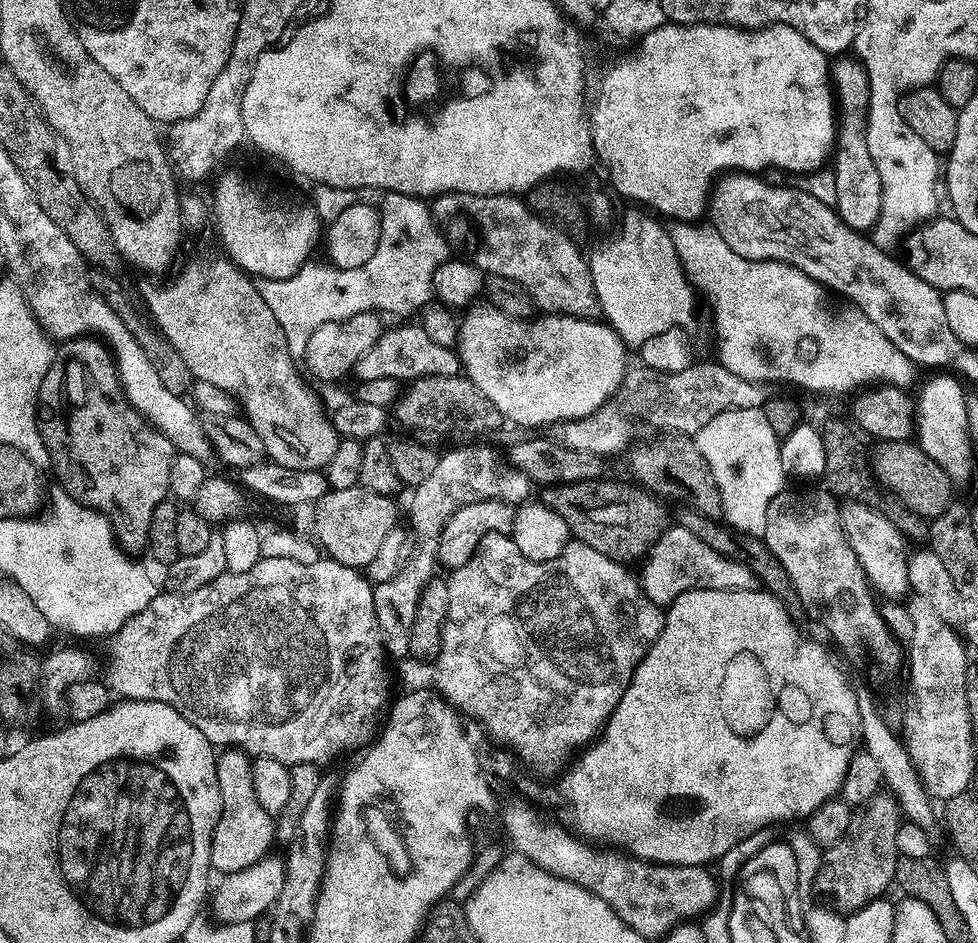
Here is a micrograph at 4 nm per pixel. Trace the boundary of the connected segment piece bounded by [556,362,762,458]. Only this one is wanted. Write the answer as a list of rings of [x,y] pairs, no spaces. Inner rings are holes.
[[[694,362],[688,369],[681,372],[660,372],[645,366],[629,367],[624,373],[624,381],[610,399],[605,400],[589,415],[576,420],[563,421],[559,425],[557,429],[559,432],[556,434],[557,441],[564,448],[573,449],[576,452],[594,453],[607,458],[610,454],[618,454],[627,450],[628,443],[632,440],[632,416],[636,420],[653,420],[660,428],[673,428],[674,433],[692,438],[698,430],[702,430],[702,426],[706,426],[706,422],[710,422],[710,418],[726,410],[761,407],[761,385],[757,381],[740,378],[738,374],[726,370],[726,366],[718,362],[711,363]]]

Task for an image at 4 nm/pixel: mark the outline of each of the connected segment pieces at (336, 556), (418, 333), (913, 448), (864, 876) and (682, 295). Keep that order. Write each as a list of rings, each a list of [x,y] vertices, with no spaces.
[[[359,486],[325,491],[314,504],[317,536],[315,539],[319,547],[342,566],[357,570],[367,569],[368,564],[374,560],[374,554],[382,550],[386,534],[390,534],[390,530],[397,527],[396,502],[393,497],[383,496]]]
[[[415,323],[404,324],[401,328],[381,331],[378,342],[358,358],[354,369],[356,380],[363,382],[374,378],[394,378],[401,382],[419,380],[421,376],[458,376],[461,375],[460,357],[453,349],[438,346],[426,330]]]
[[[911,439],[881,440],[875,446],[877,448],[873,447],[870,452],[872,475],[876,477],[881,488],[897,500],[901,500],[911,512],[925,518],[935,518],[943,514],[948,505],[953,503],[952,480],[946,474],[946,470],[942,470],[942,466],[938,466],[938,462],[934,462],[934,458],[930,458],[930,454],[926,454],[926,450],[920,448],[919,443]]]
[[[877,794],[859,809],[858,814],[853,815],[846,834],[837,844],[831,845],[823,853],[819,861],[819,868],[814,879],[814,888],[817,888],[830,903],[837,913],[851,914],[866,906],[872,900],[879,900],[885,895],[888,887],[893,887],[896,879],[896,861],[898,853],[895,846],[895,838],[902,821],[900,807],[896,805],[896,799],[891,794]]]
[[[644,210],[628,212],[620,226],[620,233],[609,244],[604,244],[593,256],[590,256],[592,284],[595,286],[599,307],[604,308],[603,316],[612,329],[620,335],[629,349],[639,350],[648,338],[676,325],[687,325],[692,316],[692,295],[694,289],[688,282],[688,276],[680,264],[674,250],[669,229],[659,224],[655,215]]]

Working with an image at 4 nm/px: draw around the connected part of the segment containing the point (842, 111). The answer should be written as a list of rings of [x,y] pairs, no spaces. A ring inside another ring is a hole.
[[[840,58],[831,65],[830,68],[830,80],[834,85],[834,104],[838,109],[838,127],[836,129],[836,142],[834,145],[834,160],[836,156],[836,163],[834,163],[834,169],[837,176],[837,202],[835,204],[835,210],[840,215],[841,220],[846,221],[852,228],[858,232],[867,233],[869,230],[875,229],[878,222],[878,214],[882,210],[882,178],[878,178],[878,166],[874,166],[874,157],[870,154],[870,146],[868,145],[868,107],[870,106],[870,82],[868,81],[868,71],[864,68],[859,59],[851,58],[852,60],[844,60],[848,58]]]

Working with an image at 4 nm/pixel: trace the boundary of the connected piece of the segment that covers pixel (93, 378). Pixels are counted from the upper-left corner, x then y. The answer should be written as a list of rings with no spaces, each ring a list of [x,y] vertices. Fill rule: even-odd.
[[[86,335],[76,336],[73,340],[65,340],[55,349],[52,365],[42,378],[40,395],[36,398],[36,425],[40,427],[40,437],[52,459],[51,471],[56,471],[56,476],[60,479],[59,487],[86,507],[101,512],[110,522],[112,532],[116,536],[116,543],[125,552],[137,554],[136,552],[145,551],[148,548],[148,535],[150,534],[150,514],[154,506],[158,506],[158,502],[162,502],[169,495],[168,483],[170,482],[170,462],[174,455],[174,447],[172,448],[174,440],[173,437],[164,435],[159,428],[155,428],[147,416],[128,401],[128,395],[125,394],[124,387],[120,384],[120,376],[116,372],[115,359],[107,344],[91,335]]]

